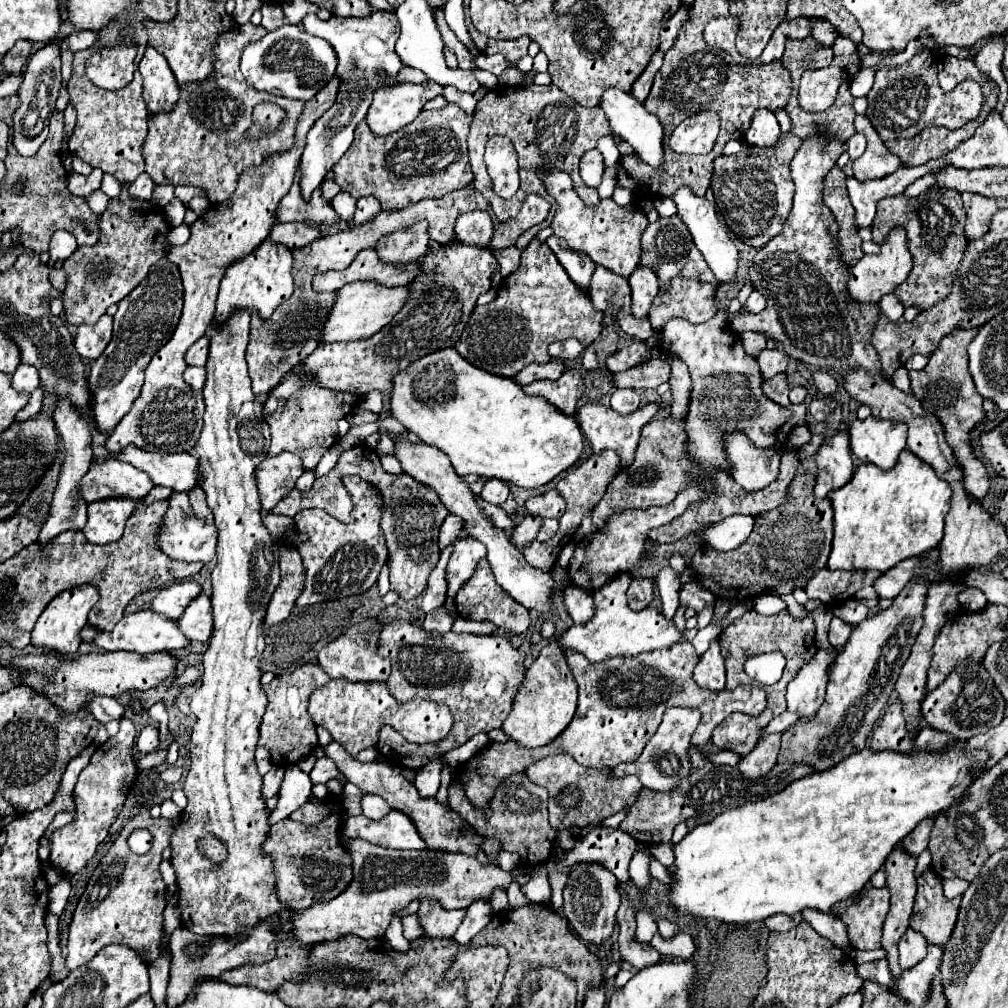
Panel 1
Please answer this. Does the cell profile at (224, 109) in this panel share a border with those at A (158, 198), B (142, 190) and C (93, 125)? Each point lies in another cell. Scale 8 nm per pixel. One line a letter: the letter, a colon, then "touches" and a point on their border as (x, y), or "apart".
A: touches (165, 183)
B: touches (150, 177)
C: touches (143, 142)

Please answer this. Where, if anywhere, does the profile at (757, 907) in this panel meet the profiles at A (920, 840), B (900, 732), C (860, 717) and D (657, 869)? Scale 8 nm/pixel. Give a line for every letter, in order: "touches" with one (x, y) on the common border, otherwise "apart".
A: touches (915, 827)
B: touches (887, 750)
C: touches (840, 761)
D: touches (670, 876)

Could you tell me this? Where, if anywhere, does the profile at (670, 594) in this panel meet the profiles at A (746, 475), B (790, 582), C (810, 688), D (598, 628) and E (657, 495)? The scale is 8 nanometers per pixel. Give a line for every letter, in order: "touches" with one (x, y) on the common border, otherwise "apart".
A: apart
B: touches (692, 570)
C: apart
D: touches (664, 615)
E: apart

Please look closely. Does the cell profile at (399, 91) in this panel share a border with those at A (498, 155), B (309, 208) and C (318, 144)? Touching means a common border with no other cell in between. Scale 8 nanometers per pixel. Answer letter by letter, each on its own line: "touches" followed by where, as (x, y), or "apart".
A: apart
B: apart
C: touches (373, 94)

